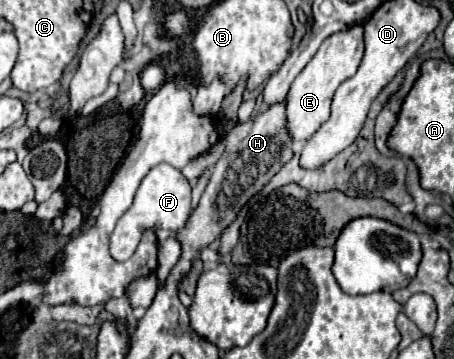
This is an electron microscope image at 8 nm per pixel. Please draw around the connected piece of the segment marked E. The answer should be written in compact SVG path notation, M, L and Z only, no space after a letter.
M360 24L332 34L320 44L316 56L306 64L306 68L292 82L292 88L286 98L288 124L294 140L310 138L328 120L330 104L336 88L340 86L340 82L356 74L362 56L364 56L364 28Z

